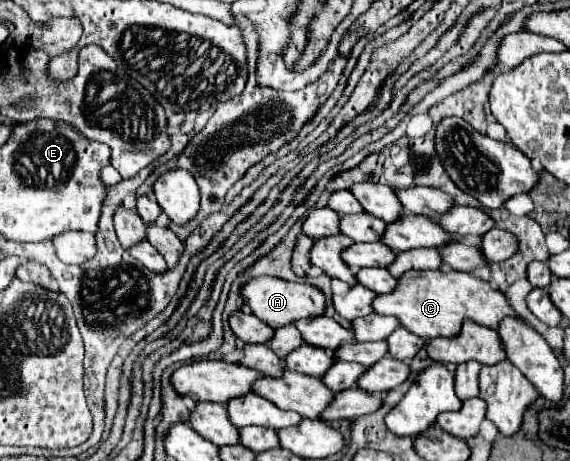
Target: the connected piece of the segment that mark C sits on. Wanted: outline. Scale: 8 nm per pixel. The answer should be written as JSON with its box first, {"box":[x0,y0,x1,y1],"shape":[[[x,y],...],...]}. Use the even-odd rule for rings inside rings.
{"box":[373,270,517,340],"shape":[[[407,270],[397,278],[397,286],[389,294],[377,294],[373,300],[373,312],[383,316],[395,316],[403,328],[423,340],[437,336],[453,336],[461,330],[463,318],[471,318],[483,326],[497,328],[505,316],[517,316],[505,302],[499,290],[493,290],[489,282],[477,280],[467,272],[455,270]]]}

